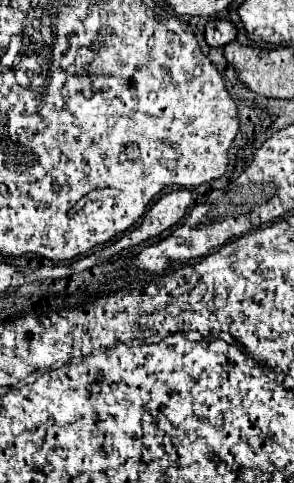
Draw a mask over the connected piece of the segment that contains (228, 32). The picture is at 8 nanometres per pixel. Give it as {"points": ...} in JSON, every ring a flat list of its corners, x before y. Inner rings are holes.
{"points":[[214,18,214,20,210,20,206,24,206,34,204,36,206,36,206,42,210,46,220,48,220,46,230,44,236,38,236,34,238,34,238,30,236,30,236,26,230,20]]}

